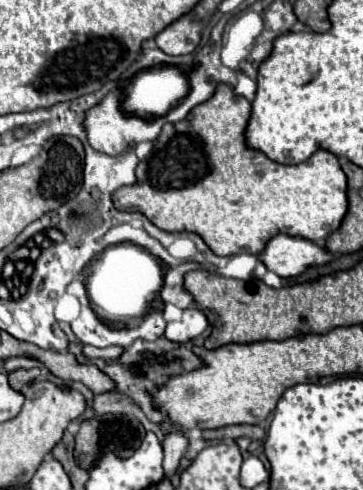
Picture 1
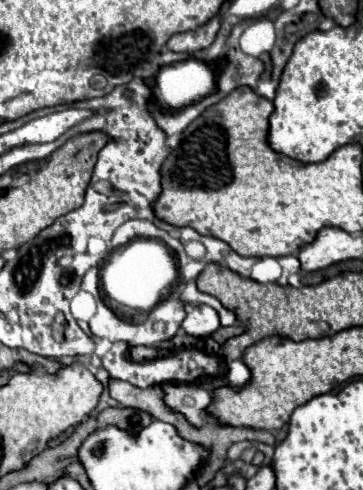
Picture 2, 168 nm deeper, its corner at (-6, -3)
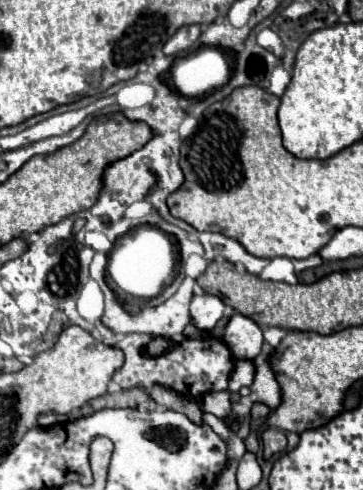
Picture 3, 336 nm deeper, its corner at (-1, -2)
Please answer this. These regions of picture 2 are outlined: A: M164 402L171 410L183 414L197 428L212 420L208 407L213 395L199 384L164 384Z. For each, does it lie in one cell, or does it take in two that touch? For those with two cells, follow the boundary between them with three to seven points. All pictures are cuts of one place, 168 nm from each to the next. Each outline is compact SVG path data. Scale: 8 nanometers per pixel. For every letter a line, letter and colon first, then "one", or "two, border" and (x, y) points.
A: one

